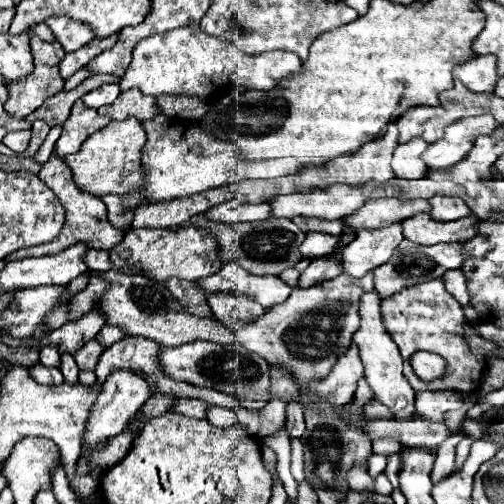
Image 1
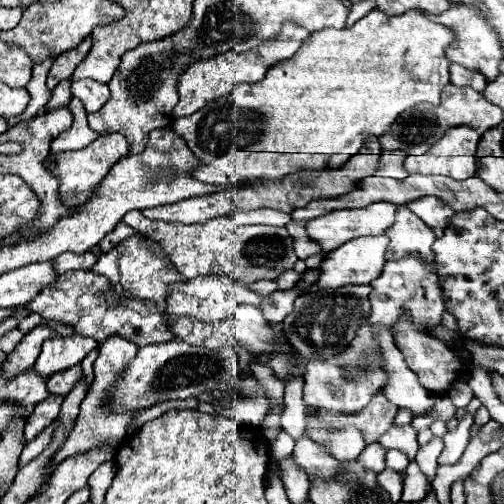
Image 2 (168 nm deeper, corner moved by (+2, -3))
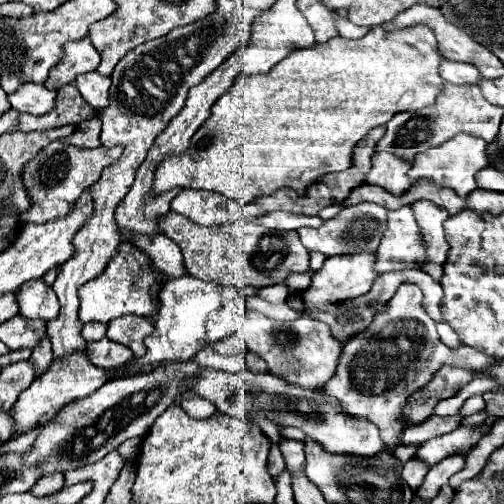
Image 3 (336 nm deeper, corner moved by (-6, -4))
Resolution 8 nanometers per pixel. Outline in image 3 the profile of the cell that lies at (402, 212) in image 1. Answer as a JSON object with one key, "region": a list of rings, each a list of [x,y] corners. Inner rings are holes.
{"region":[[[356,204],[340,210],[338,216],[326,220],[320,228],[300,228],[300,240],[308,252],[320,252],[326,258],[358,254],[358,252],[376,252],[380,238],[386,230],[386,208],[378,204]]]}

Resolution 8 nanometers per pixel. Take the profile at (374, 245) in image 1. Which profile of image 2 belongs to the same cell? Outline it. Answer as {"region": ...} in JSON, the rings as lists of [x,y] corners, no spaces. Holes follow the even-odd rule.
{"region":[[[374,235],[374,237],[358,237],[352,239],[332,253],[328,253],[322,259],[322,275],[318,279],[320,289],[336,289],[342,285],[368,285],[372,279],[376,279],[382,273],[382,267],[386,263],[386,249],[388,249],[388,235]]]}

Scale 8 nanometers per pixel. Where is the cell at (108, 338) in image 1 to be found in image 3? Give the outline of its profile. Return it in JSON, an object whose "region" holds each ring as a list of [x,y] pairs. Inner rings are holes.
{"region":[[[52,474],[52,476],[44,476],[36,482],[32,494],[34,496],[52,496],[56,492],[60,492],[64,488],[64,474]]]}

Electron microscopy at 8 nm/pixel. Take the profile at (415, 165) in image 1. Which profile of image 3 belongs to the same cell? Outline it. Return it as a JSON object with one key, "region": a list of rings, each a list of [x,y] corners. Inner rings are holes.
{"region":[[[376,152],[372,156],[372,170],[366,176],[368,184],[376,184],[390,194],[404,194],[412,186],[406,172],[410,164],[392,152]]]}

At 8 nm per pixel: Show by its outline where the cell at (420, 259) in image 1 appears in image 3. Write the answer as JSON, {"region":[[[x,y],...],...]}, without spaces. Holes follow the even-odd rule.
{"region":[[[402,284],[386,314],[380,314],[372,324],[352,336],[342,352],[336,376],[328,380],[322,390],[340,400],[342,408],[358,418],[374,422],[380,430],[380,438],[388,450],[398,448],[400,434],[406,430],[404,422],[404,402],[412,392],[424,388],[444,364],[448,366],[466,366],[470,370],[484,370],[492,364],[492,356],[486,356],[474,348],[458,346],[448,348],[440,342],[436,322],[422,308],[422,290],[414,284]]]}

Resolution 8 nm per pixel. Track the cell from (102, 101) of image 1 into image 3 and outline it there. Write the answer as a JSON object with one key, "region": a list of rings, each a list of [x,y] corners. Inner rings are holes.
{"region":[[[96,70],[88,74],[80,74],[76,78],[76,86],[82,94],[82,98],[96,110],[102,110],[108,106],[108,88],[110,88],[110,76],[102,76]]]}

